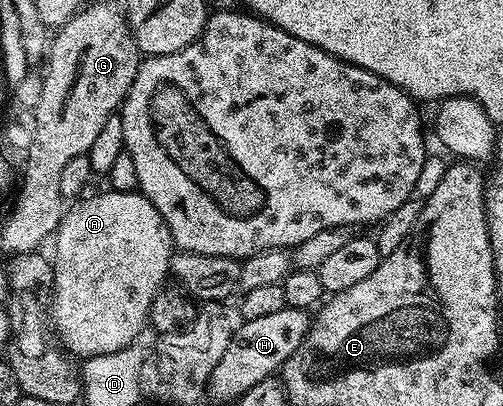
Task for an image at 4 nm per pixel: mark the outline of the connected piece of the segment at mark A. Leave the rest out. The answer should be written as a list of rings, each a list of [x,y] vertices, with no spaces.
[[[139,190],[135,192],[103,191],[98,193],[97,196],[89,195],[87,198],[77,199],[65,211],[64,217],[60,219],[60,225],[58,225],[54,233],[56,256],[54,255],[54,263],[52,265],[50,324],[64,351],[76,358],[87,358],[89,356],[97,356],[98,354],[114,354],[114,350],[122,350],[126,346],[130,346],[130,342],[134,342],[134,338],[138,338],[138,334],[145,331],[148,324],[148,311],[152,305],[152,300],[170,276],[168,267],[170,266],[170,258],[174,251],[174,245],[172,243],[172,235],[162,218],[162,214],[158,214],[158,210],[154,210],[154,206]]]

